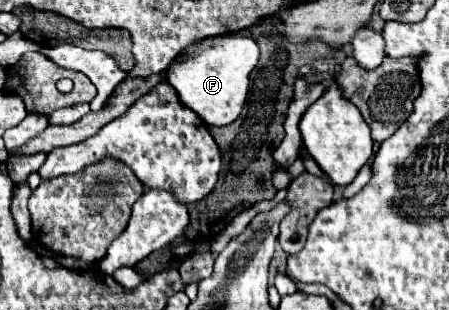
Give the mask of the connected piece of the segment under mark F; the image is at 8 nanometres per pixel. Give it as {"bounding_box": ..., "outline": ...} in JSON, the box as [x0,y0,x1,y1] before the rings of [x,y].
{"bounding_box":[167,35,259,125],"outline":[[[219,35],[209,37],[211,45],[203,45],[203,41],[191,43],[183,61],[171,61],[167,67],[167,83],[175,87],[183,105],[193,109],[205,123],[209,125],[227,125],[233,123],[247,99],[249,91],[249,73],[257,65],[259,47],[255,39],[247,39],[241,35]]]}

